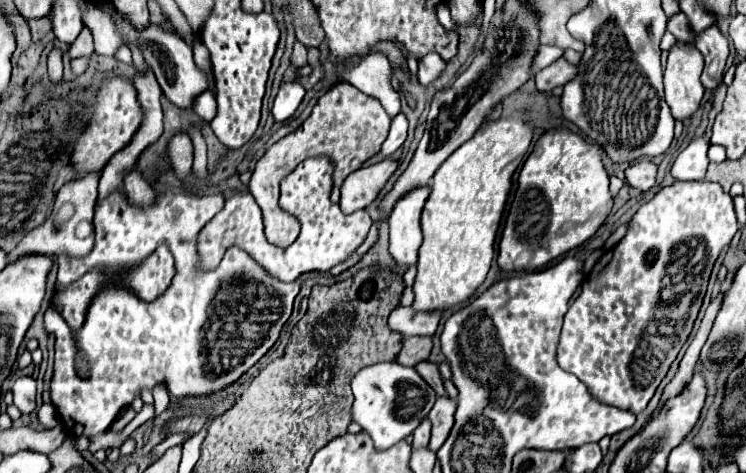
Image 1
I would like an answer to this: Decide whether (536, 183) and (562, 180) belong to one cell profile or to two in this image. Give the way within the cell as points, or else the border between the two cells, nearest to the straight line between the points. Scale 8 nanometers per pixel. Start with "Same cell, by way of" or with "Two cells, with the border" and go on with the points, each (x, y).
Same cell, by way of (550, 177)

